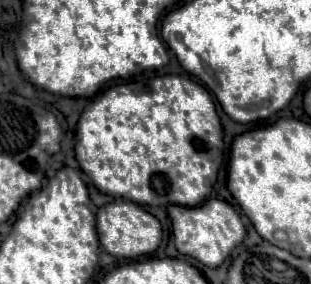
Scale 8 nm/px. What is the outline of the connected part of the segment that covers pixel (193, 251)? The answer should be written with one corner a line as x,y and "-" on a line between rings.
211,198
195,208
169,206
167,214
169,214
171,226
173,226
175,248
181,254
195,258
209,268
217,268
231,254
231,250
235,246
239,246
245,238
245,226
241,224
239,214
233,210
231,204
217,200
217,198

